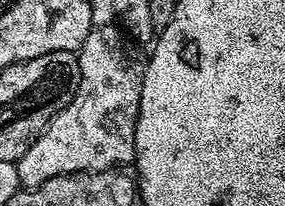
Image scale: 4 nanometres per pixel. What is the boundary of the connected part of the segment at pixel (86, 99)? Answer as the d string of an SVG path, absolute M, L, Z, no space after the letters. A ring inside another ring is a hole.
M117 25L113 26L95 26L88 32L88 40L84 40L84 44L76 51L78 63L80 64L80 88L76 92L76 96L72 100L72 104L68 104L68 108L64 108L60 113L50 121L48 128L36 140L36 144L32 144L32 148L28 148L28 152L24 152L24 156L18 159L16 165L18 168L18 181L23 187L33 188L44 184L44 180L52 180L56 176L64 176L65 174L84 174L92 170L112 170L115 168L125 167L127 164L133 163L134 145L136 144L136 120L140 112L140 92L144 84L144 72L146 71L147 59L144 54L138 51L139 47Z

